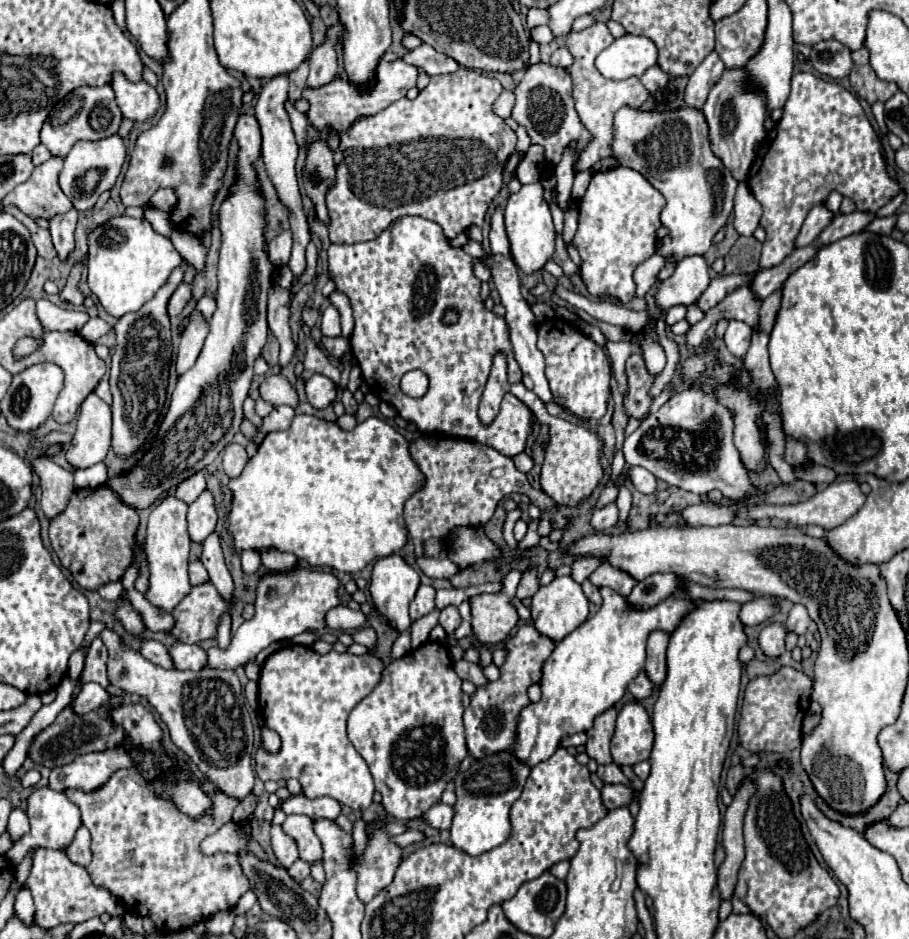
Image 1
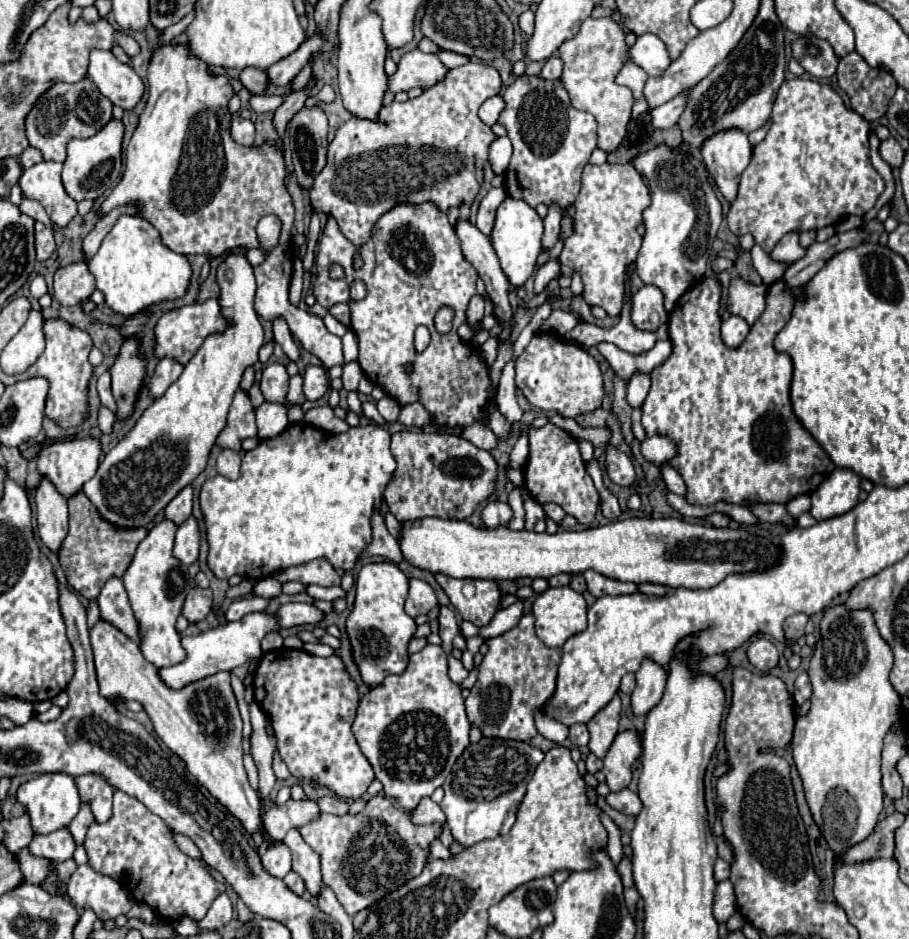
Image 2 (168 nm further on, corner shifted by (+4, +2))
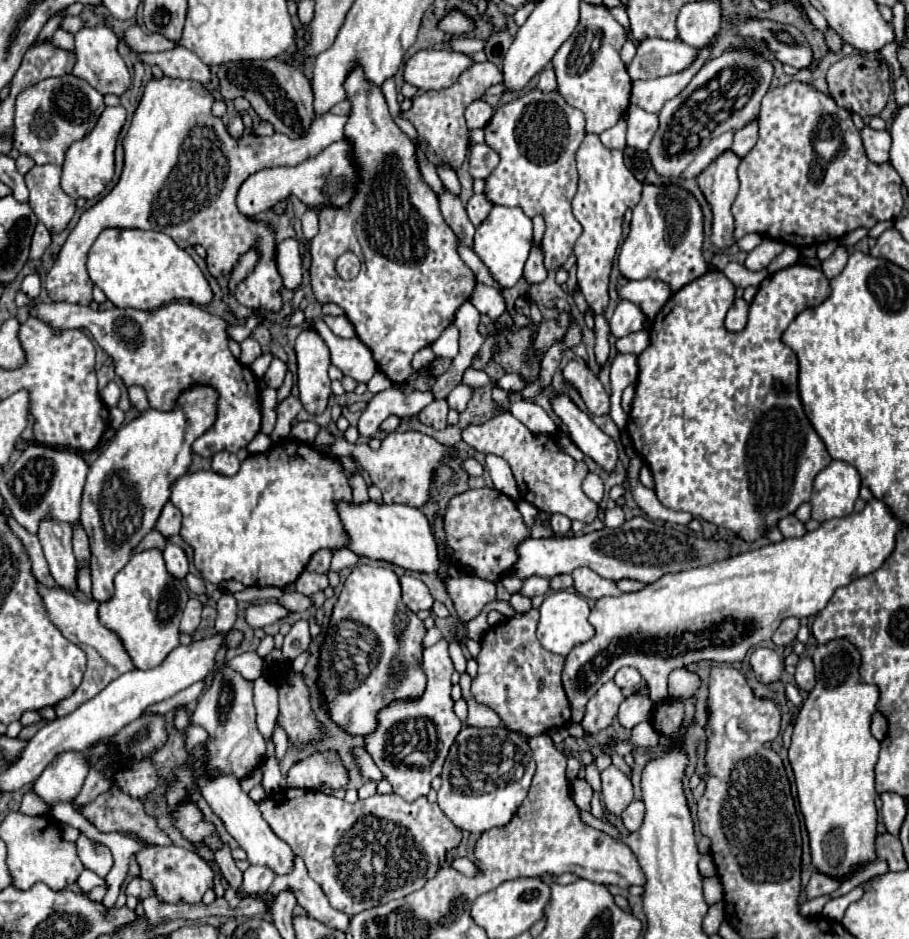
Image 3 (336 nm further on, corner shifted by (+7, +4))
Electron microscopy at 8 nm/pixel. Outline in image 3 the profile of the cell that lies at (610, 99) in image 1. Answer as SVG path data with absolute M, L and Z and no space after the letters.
M581 2L581 20L575 32L553 56L559 94L587 118L587 132L601 134L615 126L629 106L631 78L619 58L619 48L627 42L627 30L609 14L605 6Z

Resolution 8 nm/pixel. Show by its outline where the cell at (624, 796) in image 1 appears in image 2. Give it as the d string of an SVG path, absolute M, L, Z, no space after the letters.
M628 788L626 790L620 790L620 792L610 792L606 796L606 802L614 810L618 810L618 812L622 812L626 816L638 816L640 810L642 810L642 802L640 802L638 794L632 792L632 790L628 790Z

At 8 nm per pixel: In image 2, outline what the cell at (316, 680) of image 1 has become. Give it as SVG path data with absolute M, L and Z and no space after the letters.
M280 648L260 658L254 676L256 704L272 718L278 752L300 782L328 786L344 798L362 798L374 780L374 770L352 734L358 708L356 684L338 656L318 658L304 650Z

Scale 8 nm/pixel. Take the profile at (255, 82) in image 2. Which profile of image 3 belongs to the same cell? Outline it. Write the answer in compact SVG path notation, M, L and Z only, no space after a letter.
M277 58L257 62L227 62L219 68L219 90L225 100L245 96L261 120L271 122L275 132L297 140L305 136L315 120L313 90L309 80L295 68Z

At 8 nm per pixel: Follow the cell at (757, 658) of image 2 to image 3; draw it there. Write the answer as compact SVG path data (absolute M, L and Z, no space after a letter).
M761 646L761 648L753 650L751 666L753 666L757 680L761 680L763 684L771 684L771 682L779 680L781 670L783 670L783 660L779 658L779 654L775 650Z

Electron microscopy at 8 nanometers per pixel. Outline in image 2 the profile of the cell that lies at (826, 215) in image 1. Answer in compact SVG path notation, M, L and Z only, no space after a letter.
M798 232L786 234L768 254L774 262L796 262L796 258L804 258L806 250L798 244Z

